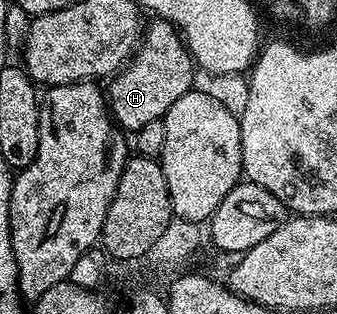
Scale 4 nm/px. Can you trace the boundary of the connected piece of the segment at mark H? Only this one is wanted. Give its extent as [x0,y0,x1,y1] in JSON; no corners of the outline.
[109,19,197,131]

